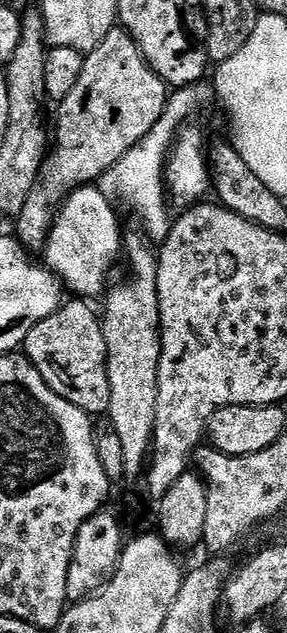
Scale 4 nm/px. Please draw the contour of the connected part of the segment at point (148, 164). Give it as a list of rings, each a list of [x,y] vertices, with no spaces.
[[[205,81],[175,89],[167,97],[164,112],[160,116],[160,120],[156,120],[152,132],[148,132],[148,136],[144,136],[144,140],[140,140],[100,179],[100,189],[107,198],[111,200],[126,198],[127,204],[134,209],[135,216],[142,221],[143,228],[141,227],[141,229],[151,243],[161,244],[170,235],[172,225],[172,210],[168,205],[164,181],[164,167],[167,158],[170,157],[170,147],[173,146],[174,139],[177,138],[184,123],[193,119],[190,117],[201,106],[208,105],[210,101],[213,103],[215,98],[213,85],[207,84]]]

